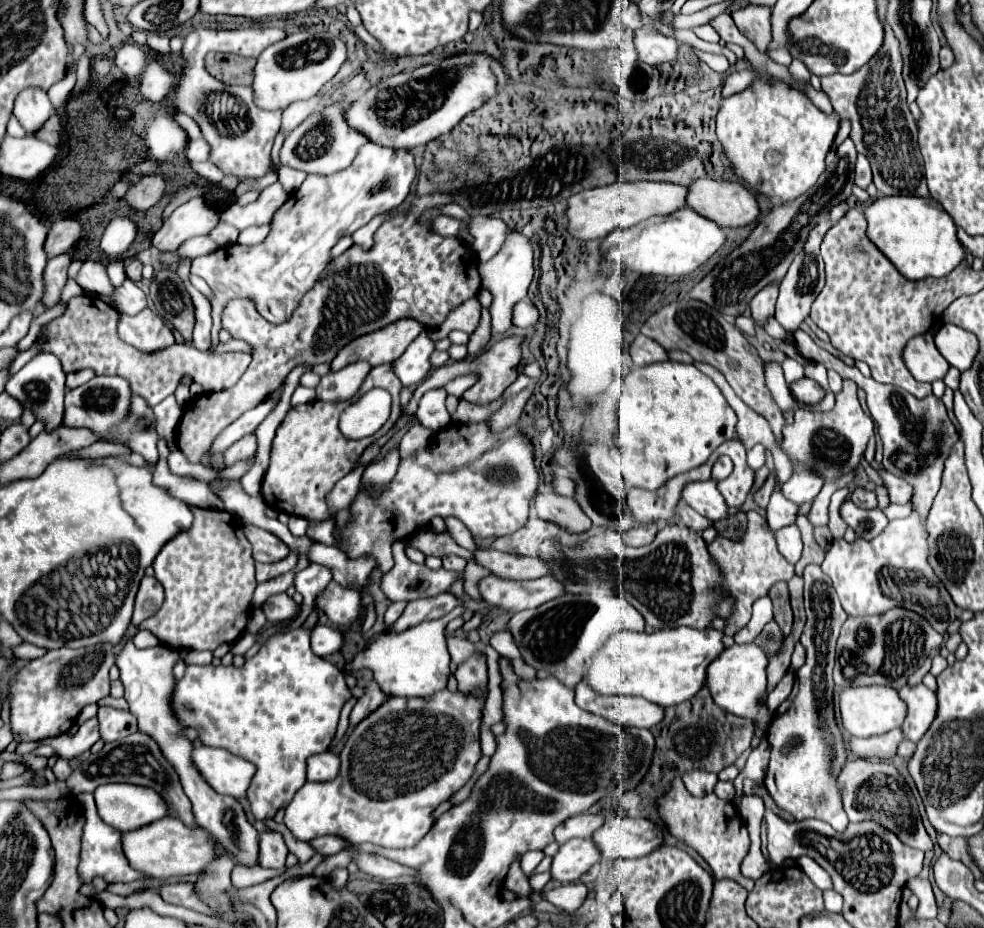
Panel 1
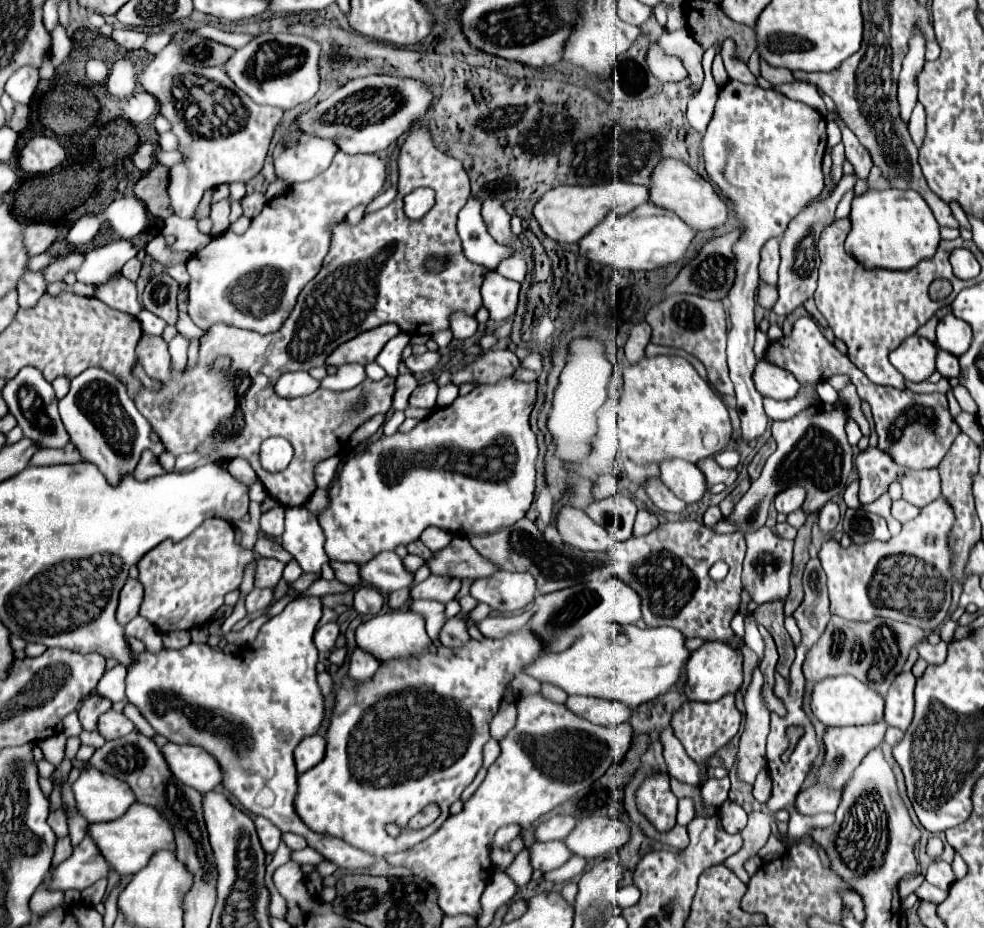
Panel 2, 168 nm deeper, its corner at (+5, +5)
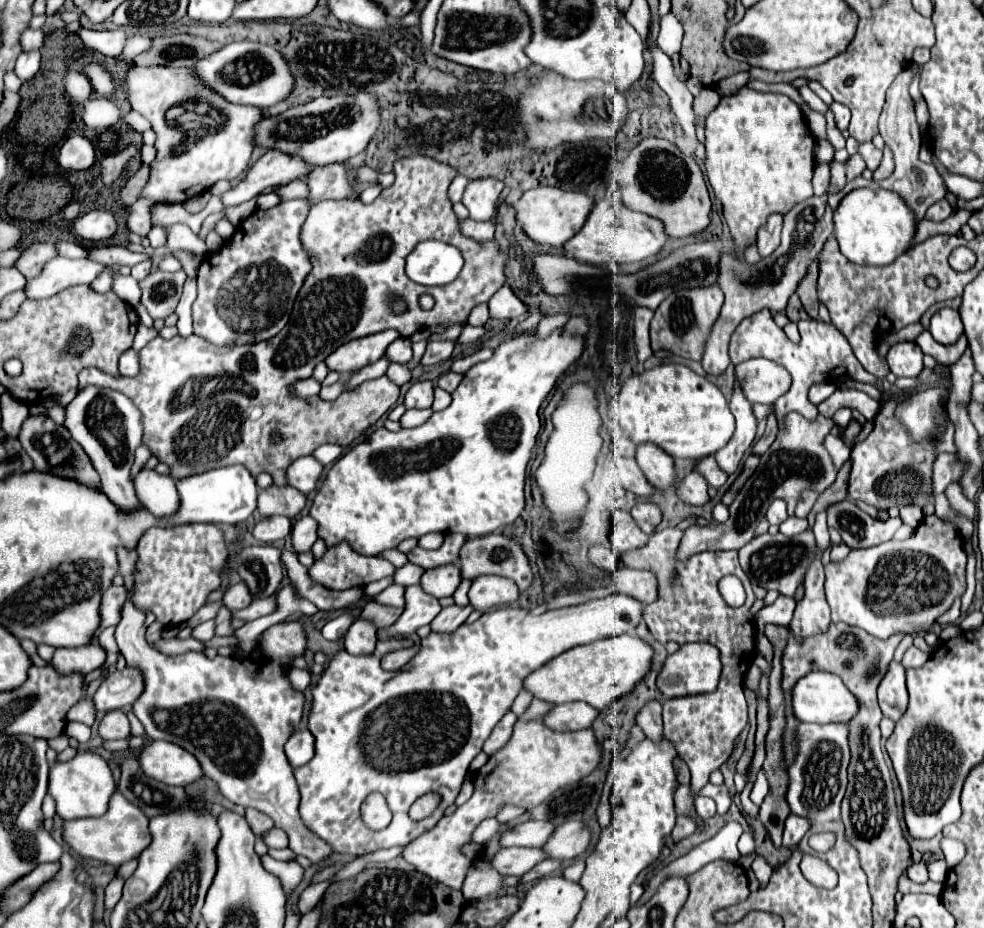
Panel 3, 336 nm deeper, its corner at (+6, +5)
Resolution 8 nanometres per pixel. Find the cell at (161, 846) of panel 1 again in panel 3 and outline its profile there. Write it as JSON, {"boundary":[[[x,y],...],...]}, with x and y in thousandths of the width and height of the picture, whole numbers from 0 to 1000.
{"boundary":[[[122,853],[114,856],[108,877],[100,881],[79,881],[79,884],[63,886],[63,903],[77,920],[104,927],[118,935],[142,922],[142,918],[154,905],[150,894],[150,879],[138,866],[132,866]]]}

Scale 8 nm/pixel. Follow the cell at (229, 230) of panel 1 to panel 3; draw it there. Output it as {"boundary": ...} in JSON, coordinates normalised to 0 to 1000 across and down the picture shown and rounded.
{"boundary":[[[272,162],[258,179],[252,181],[246,196],[242,196],[238,203],[228,207],[224,211],[228,222],[242,222],[254,213],[258,213],[262,207],[270,205],[278,198],[293,198],[301,194],[303,190],[309,190],[315,183],[315,179],[301,168],[291,168],[289,164]]]}

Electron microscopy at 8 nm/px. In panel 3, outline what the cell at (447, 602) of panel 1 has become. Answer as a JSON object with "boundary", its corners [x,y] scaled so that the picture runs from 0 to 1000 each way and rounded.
{"boundary":[[[451,608],[451,610],[443,610],[443,612],[437,612],[431,616],[429,634],[431,634],[431,638],[435,638],[443,644],[451,644],[451,642],[461,640],[467,625],[470,625],[467,612],[463,608]]]}

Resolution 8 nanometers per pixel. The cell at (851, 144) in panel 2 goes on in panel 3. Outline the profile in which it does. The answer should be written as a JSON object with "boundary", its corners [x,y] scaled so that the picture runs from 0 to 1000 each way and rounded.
{"boundary":[[[886,153],[874,155],[874,166],[876,166],[876,170],[880,172],[880,179],[882,179],[884,183],[890,183],[890,181],[894,179],[894,175],[896,175],[896,166],[894,166],[894,162],[892,162]]]}

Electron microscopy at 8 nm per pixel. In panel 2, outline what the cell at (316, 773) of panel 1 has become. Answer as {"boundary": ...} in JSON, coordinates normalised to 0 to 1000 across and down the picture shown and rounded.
{"boundary":[[[324,791],[316,793],[316,795],[310,795],[304,806],[300,808],[300,825],[302,825],[302,832],[308,834],[312,830],[316,830],[318,825],[322,825],[328,815],[330,815],[330,806],[332,806],[332,797]]]}

